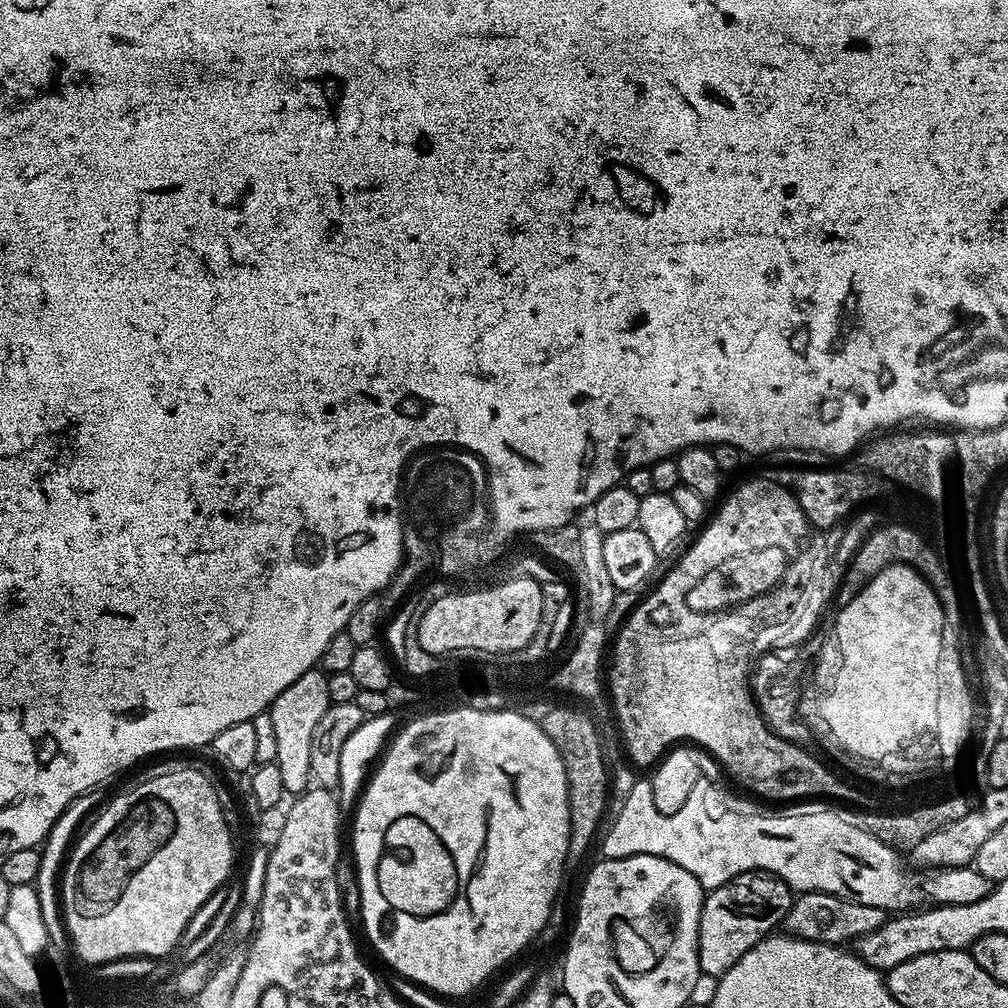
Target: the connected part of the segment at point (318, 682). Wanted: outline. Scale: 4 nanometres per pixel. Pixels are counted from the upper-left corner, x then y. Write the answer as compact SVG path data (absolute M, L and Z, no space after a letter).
M313 670L302 674L298 682L290 682L278 698L274 698L270 715L274 722L274 738L278 745L276 765L282 774L282 786L285 793L299 794L308 791L312 784L310 774L310 742L314 742L314 730L318 727L322 714L332 704L328 689L328 676L323 671Z

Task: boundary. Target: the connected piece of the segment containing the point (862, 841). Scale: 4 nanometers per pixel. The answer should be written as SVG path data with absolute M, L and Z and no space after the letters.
M708 778L694 785L678 814L662 814L654 806L651 779L637 779L614 826L599 844L610 860L638 854L666 858L682 870L690 870L705 890L747 872L766 872L779 876L793 893L834 894L862 902L862 906L878 906L885 914L907 913L924 899L936 906L978 902L990 890L990 882L975 866L933 868L922 873L925 876L913 875L895 848L870 835L867 827L859 828L836 812L792 812L789 816L735 812L724 801L723 790Z

